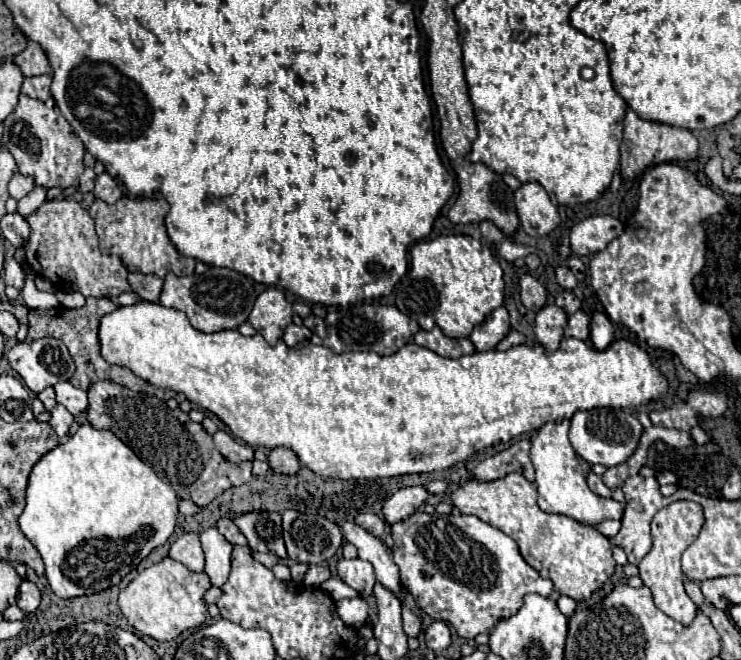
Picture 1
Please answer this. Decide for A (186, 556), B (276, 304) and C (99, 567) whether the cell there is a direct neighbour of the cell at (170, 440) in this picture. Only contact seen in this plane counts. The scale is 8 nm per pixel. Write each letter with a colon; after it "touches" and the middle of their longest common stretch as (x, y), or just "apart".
A: apart
B: apart
C: touches (123, 443)

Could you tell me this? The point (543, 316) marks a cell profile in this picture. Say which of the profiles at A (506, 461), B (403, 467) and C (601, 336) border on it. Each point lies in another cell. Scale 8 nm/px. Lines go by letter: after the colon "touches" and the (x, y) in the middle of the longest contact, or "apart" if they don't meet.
A: apart
B: touches (545, 347)
C: apart

